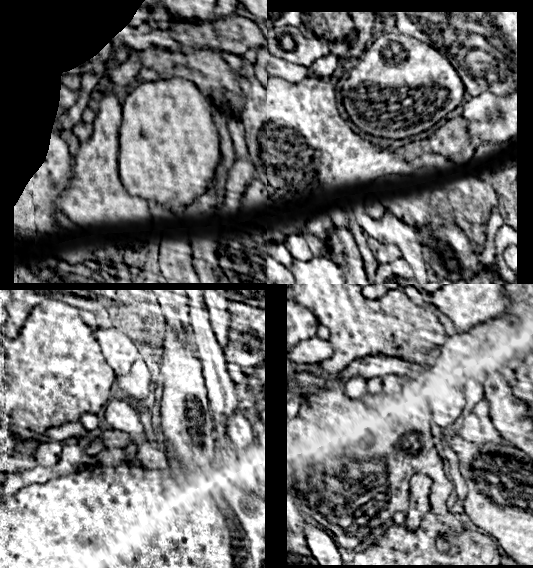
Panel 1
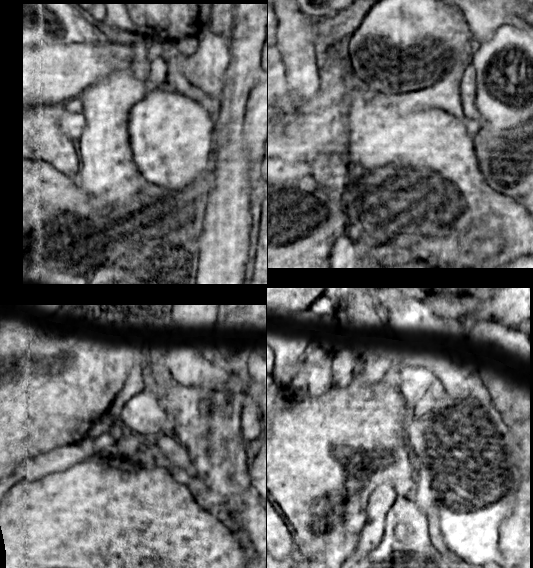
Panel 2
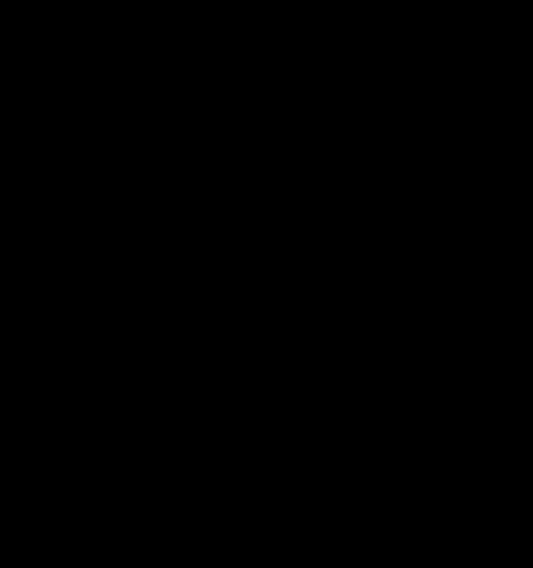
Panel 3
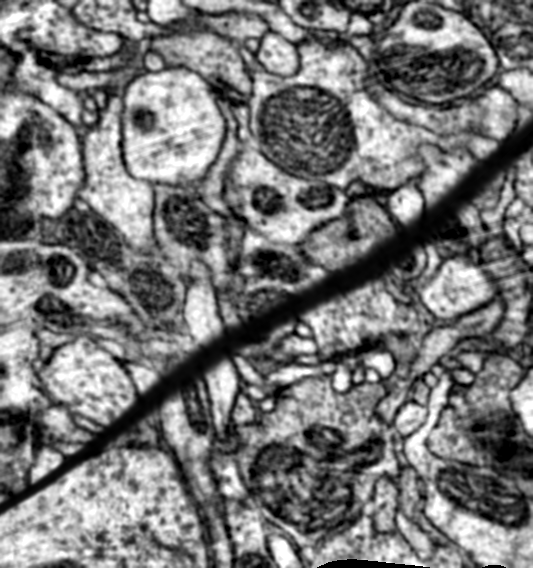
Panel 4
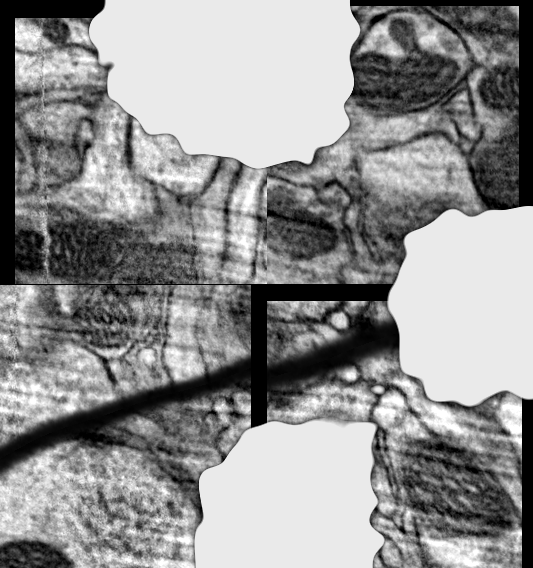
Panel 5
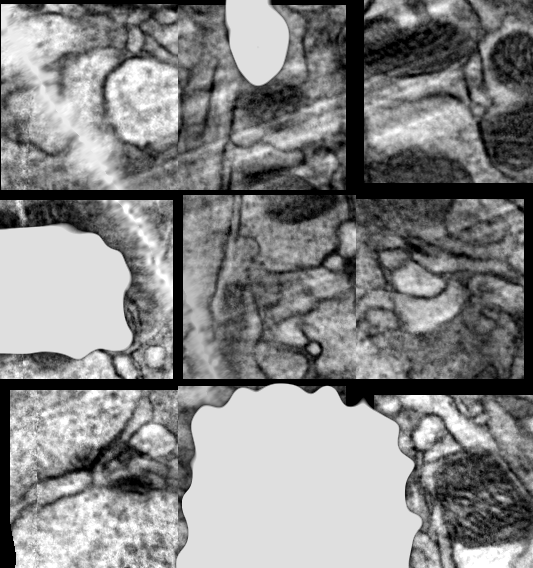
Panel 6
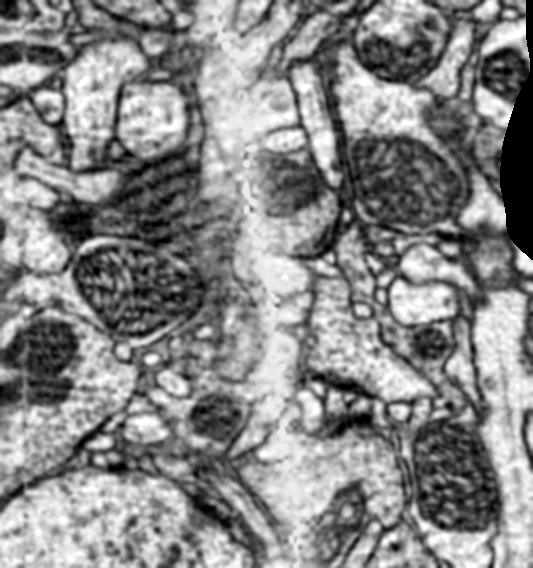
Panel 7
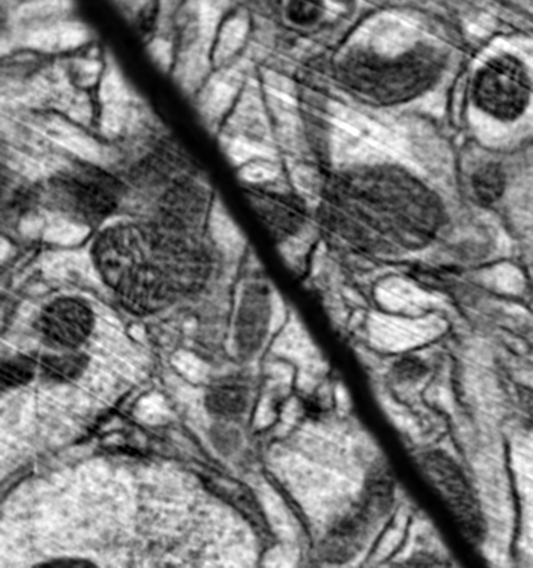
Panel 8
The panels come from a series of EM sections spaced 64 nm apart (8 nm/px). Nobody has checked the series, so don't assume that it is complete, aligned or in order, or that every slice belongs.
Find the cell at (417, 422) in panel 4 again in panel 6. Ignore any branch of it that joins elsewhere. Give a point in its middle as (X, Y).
(427, 432)

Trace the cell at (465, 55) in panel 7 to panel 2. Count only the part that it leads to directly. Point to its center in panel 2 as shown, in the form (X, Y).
(446, 94)

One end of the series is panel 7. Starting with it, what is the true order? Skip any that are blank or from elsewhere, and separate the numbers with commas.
7, 8, 2, 6, 5, 1, 4

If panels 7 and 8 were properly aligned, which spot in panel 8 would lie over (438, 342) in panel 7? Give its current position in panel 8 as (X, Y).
(415, 369)

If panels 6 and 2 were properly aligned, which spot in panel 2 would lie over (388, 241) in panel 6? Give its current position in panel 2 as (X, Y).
(397, 255)

